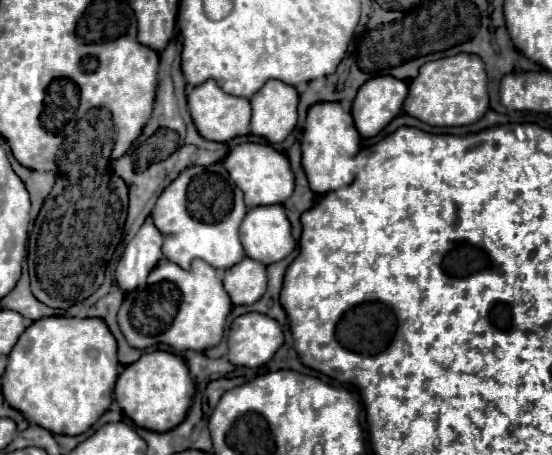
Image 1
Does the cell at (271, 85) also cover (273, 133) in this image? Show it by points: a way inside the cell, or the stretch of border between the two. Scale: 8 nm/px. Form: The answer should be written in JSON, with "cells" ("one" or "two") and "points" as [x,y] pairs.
{"cells":"one","points":[[275,118]]}

